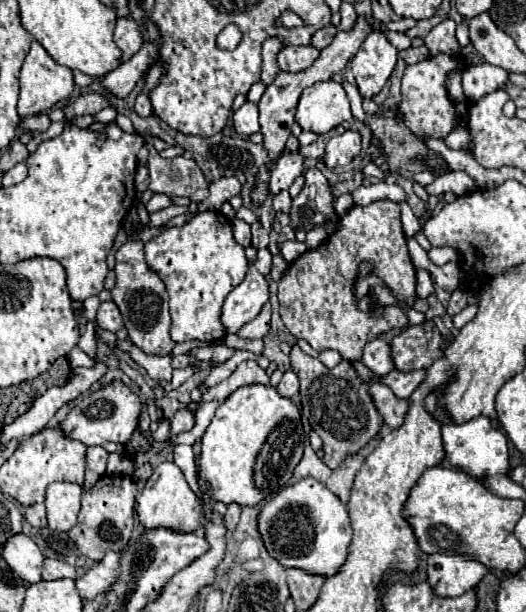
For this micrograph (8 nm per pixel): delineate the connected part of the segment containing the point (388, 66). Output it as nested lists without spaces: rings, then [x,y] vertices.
[[[372,31],[358,53],[350,61],[350,69],[356,77],[362,99],[372,99],[382,91],[390,73],[394,71],[398,51],[390,45],[382,31]]]

